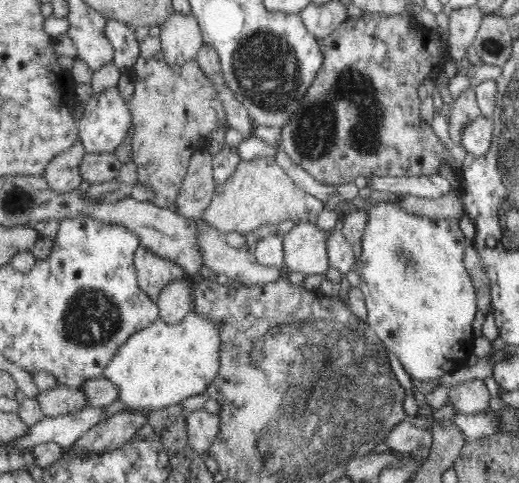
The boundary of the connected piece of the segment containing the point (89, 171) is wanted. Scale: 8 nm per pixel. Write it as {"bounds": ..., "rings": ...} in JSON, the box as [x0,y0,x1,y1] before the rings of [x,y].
{"bounds":[80,153,121,184],"rings":[[[86,153],[80,164],[80,175],[90,184],[110,182],[119,176],[121,166],[115,153]]]}

